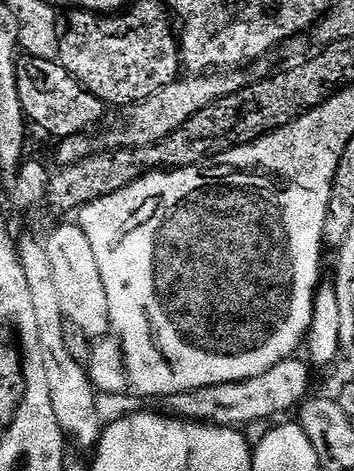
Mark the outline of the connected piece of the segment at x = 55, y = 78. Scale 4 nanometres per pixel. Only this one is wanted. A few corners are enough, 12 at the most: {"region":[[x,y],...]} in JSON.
{"region":[[56,59],[17,62],[30,125],[80,136],[107,112]]}

